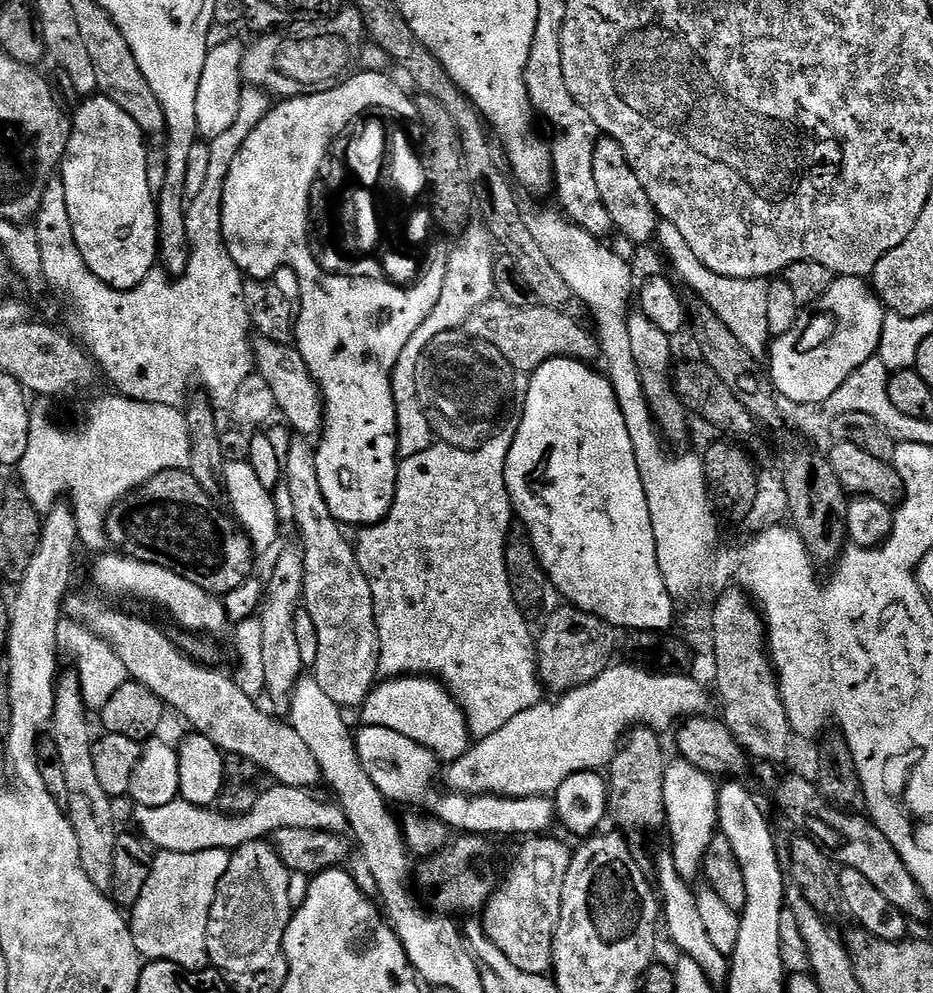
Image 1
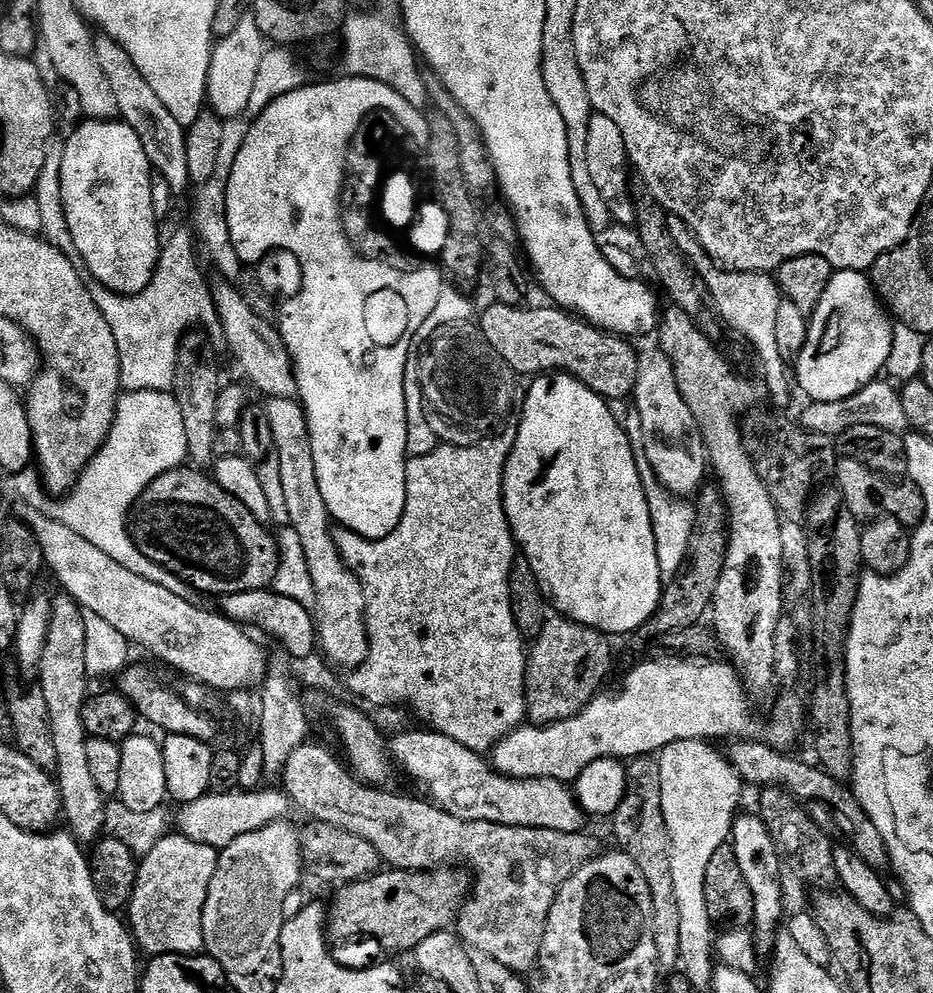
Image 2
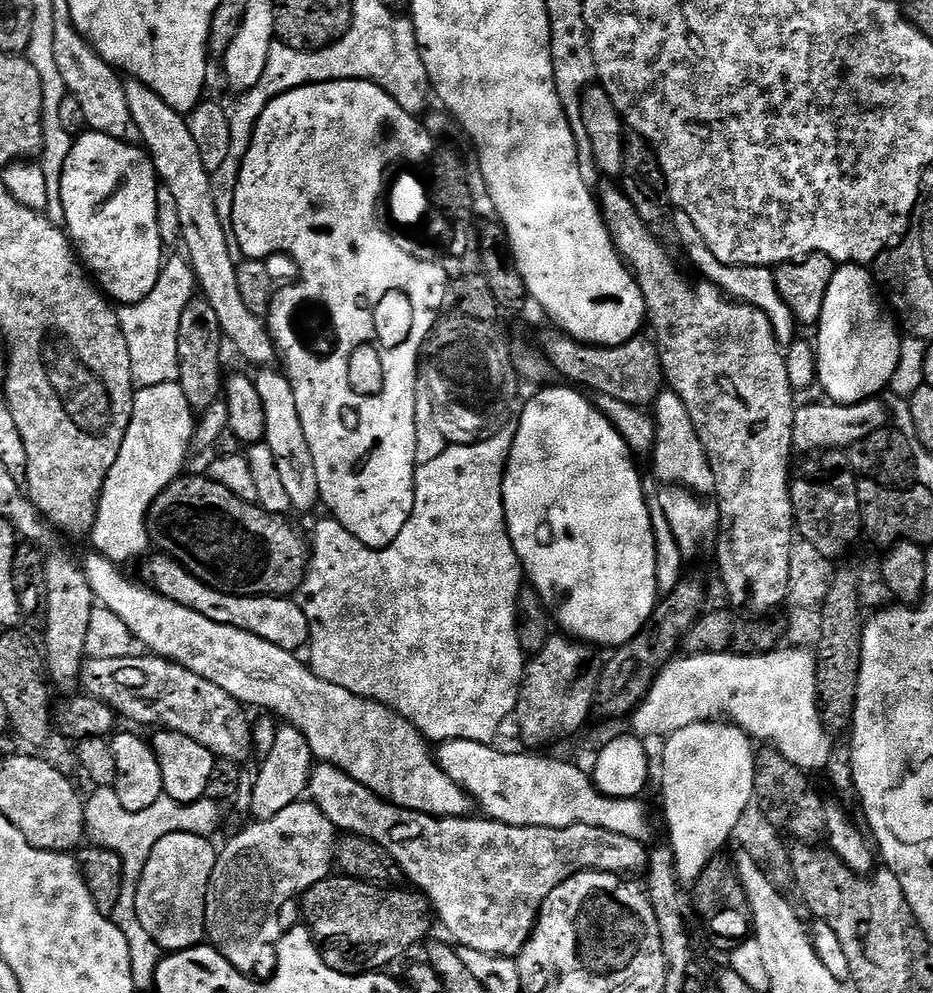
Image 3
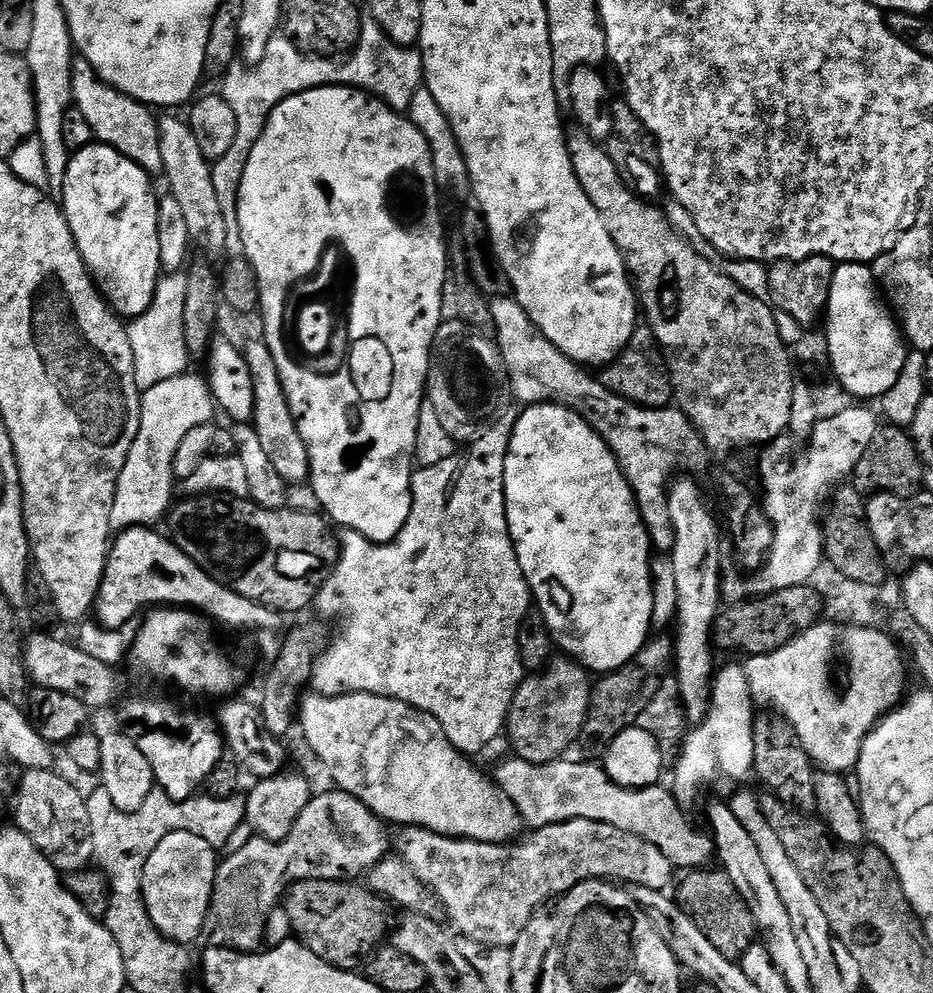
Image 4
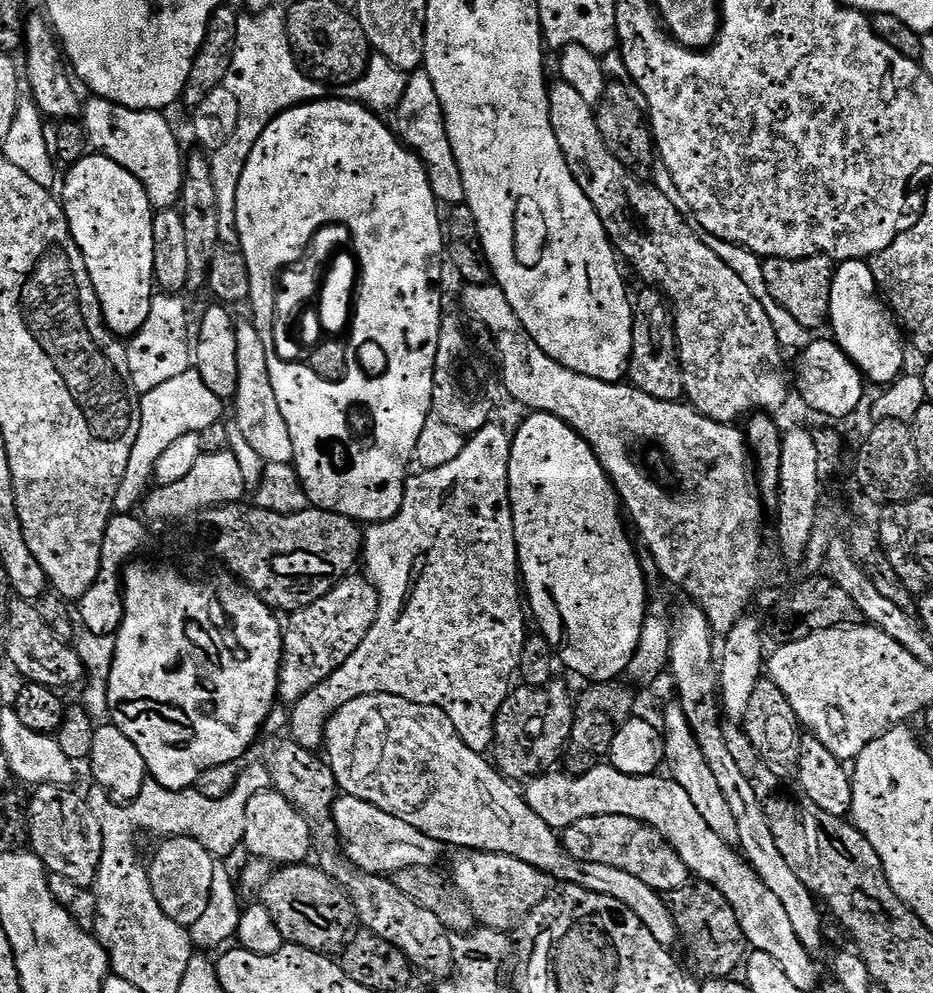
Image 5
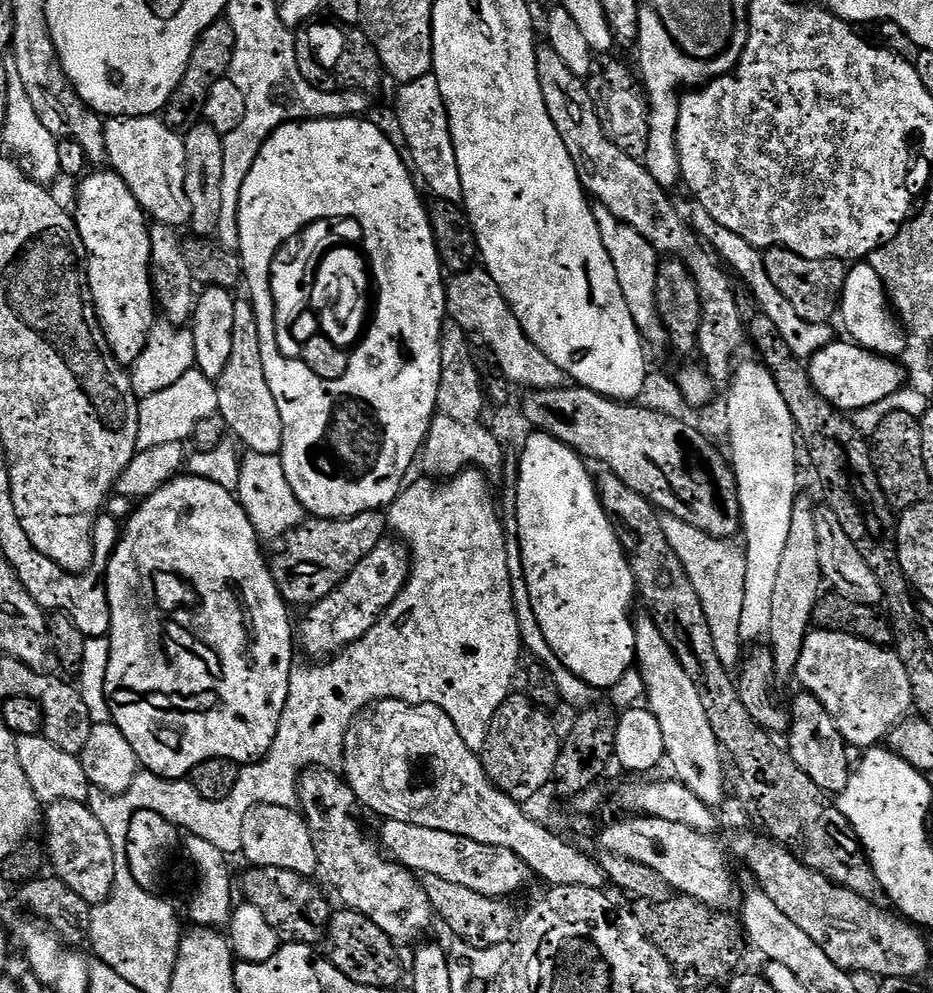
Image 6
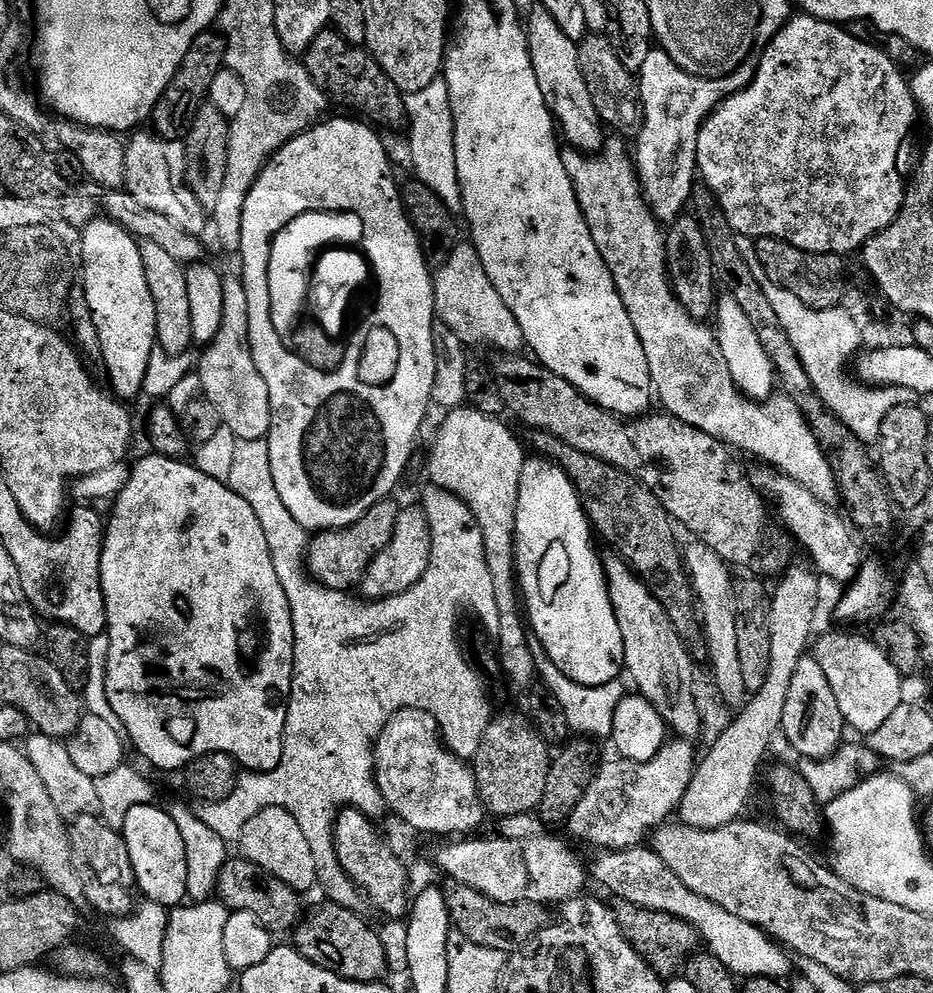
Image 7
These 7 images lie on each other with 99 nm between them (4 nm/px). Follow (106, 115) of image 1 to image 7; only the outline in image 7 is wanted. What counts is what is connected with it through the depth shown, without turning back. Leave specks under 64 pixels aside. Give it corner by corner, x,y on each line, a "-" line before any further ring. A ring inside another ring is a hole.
107,218
90,222
82,230
86,302
98,330
112,390
125,402
143,393
146,370
154,364
152,351
158,348
155,300
146,280
140,247
141,241

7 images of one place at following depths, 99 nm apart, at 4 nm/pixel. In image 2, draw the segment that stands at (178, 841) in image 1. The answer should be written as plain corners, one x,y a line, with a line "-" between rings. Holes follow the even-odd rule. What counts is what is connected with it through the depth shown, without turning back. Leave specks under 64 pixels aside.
265,787
263,790
257,791
241,791
237,790
235,792
227,792
226,794
218,794
217,792
209,791
207,796
203,796
202,798
198,798
194,802
190,802
189,804
183,805
182,811
184,811
184,817
180,820
180,828
178,828
179,835
185,836
186,838
190,838
194,842
202,842
206,846
210,846
211,848
215,848
217,850
222,850
226,846
230,846
230,842
234,842
234,838
242,838
242,834
250,834
254,830
262,830
266,826
270,826
276,820
285,819
289,814
288,811
293,811
294,805
291,800
288,798
288,793
283,790
277,790
275,792
274,789

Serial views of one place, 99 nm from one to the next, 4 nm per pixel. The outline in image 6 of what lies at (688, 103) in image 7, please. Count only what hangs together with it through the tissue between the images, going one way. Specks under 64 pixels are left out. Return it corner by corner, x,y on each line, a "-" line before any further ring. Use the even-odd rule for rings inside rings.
644,10
640,13
635,47
636,56
640,59
638,76
646,93
648,121
650,122
650,142
646,146
646,154
642,163
654,178
654,182
658,182
666,190
672,190
672,187
675,184
679,185
682,180
680,155
676,149
676,127
678,126
678,110
682,92
680,87
683,84
699,85
705,79
705,65
693,56
687,56
676,45
674,38
670,38
662,18
657,12
651,10

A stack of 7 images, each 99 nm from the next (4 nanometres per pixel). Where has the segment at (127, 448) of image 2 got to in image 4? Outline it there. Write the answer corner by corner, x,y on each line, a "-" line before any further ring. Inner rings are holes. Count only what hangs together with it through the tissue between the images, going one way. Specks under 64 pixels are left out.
184,373
153,388
143,389
140,397
138,438
134,438
134,446
130,446
130,458
126,458
126,466
122,466
114,498
114,510
110,514
113,529
155,525
155,520
160,515
161,519
171,509
174,503
174,454
178,454
182,438
186,438
194,427
211,423
214,414
216,415
215,400
207,381
203,377
192,375

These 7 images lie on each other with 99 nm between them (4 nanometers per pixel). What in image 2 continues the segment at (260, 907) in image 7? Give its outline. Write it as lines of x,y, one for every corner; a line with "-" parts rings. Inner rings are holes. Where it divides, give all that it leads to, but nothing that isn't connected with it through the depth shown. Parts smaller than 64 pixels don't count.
437,866
426,872
381,870
343,885
326,916
332,956
344,968
357,967
361,963
356,953
360,940
377,940
384,952
411,953
430,934
451,929
457,923
473,883
473,877
463,867

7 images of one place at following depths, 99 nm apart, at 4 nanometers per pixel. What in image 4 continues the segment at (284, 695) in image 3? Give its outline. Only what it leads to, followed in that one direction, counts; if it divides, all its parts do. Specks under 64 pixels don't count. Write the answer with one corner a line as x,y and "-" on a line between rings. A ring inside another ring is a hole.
351,692
349,696
321,696
311,694
299,701
298,704
298,728
304,731
304,740
312,747
314,755
320,759
320,764
326,771
332,775
332,780
337,789
342,792
348,792
354,798
361,800
368,809
379,816
381,820
389,825
411,826
413,828
425,828
431,832
437,832
443,836
450,836
457,840
477,840
483,844
506,844
515,841
521,835
520,828
525,827
524,820
520,817
520,812
506,798
506,794
496,785
495,781
488,775
483,776
474,765
471,764
469,757
460,752
446,738
446,730
442,730
440,720
434,718
428,712
420,712
413,708
407,699
397,698
395,696
385,696
374,692

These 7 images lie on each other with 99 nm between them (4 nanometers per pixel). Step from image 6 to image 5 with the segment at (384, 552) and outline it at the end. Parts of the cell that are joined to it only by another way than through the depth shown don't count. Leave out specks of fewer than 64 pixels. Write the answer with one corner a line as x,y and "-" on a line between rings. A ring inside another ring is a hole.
358,572
340,580
317,602
291,613
284,626
279,701
288,706
296,704
315,685
320,685
334,670
341,668
365,641
379,613
380,592
367,575
360,576

